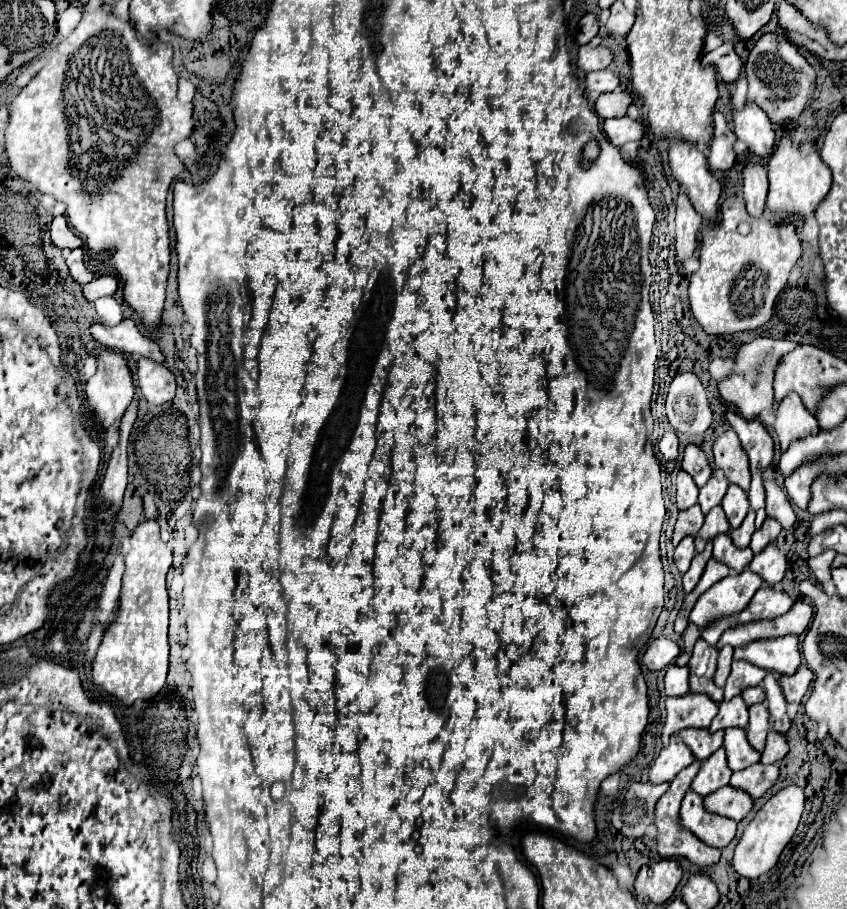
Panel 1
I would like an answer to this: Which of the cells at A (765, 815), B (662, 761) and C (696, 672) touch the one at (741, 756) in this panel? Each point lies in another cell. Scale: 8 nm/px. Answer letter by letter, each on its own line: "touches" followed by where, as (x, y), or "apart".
A: apart
B: apart
C: apart

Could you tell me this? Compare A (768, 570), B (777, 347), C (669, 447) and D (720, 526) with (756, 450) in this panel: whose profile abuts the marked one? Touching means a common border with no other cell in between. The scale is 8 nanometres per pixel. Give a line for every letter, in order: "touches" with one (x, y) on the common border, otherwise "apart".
A: apart
B: touches (744, 417)
C: apart
D: apart

